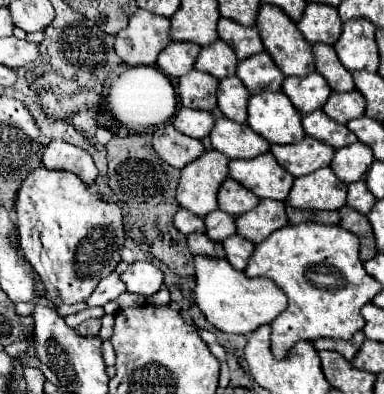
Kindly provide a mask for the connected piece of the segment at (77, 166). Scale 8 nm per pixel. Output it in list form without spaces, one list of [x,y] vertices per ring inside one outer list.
[[[51,141],[43,153],[43,165],[47,169],[71,171],[79,175],[87,185],[91,185],[97,177],[97,167],[91,155],[85,149],[79,149],[65,141]]]

